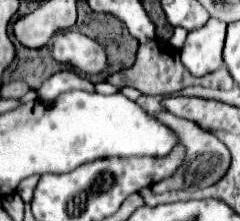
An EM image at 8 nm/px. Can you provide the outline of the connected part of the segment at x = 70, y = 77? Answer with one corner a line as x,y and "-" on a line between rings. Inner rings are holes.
73,70
58,71
38,89
38,99
48,105
48,103
54,103
54,99
60,94
73,89
94,93
95,85

